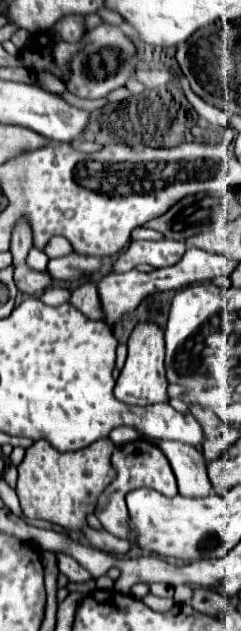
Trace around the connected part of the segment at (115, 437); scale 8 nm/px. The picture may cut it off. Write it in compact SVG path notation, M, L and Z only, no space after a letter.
M120 426L110 432L109 438L116 445L122 445L122 443L135 441L139 438L139 435L138 432L131 427Z

